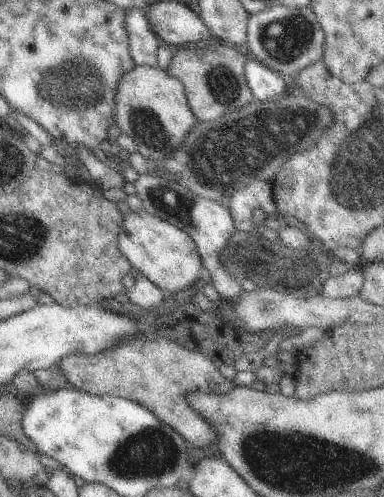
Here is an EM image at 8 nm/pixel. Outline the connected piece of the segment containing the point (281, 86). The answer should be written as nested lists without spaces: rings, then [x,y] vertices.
[[[249,58],[245,64],[247,86],[258,101],[275,101],[281,99],[286,90],[282,74],[265,67],[262,63]]]

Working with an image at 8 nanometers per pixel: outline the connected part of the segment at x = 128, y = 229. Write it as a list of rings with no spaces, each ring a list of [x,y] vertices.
[[[145,210],[130,213],[124,217],[117,239],[122,254],[131,265],[163,291],[180,292],[192,282],[200,280],[203,266],[196,243],[186,231],[167,220],[148,214]]]

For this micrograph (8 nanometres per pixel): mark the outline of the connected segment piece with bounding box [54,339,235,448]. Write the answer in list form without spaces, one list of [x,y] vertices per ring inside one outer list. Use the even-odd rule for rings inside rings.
[[[168,340],[120,341],[101,353],[66,355],[54,366],[62,370],[72,389],[94,396],[112,395],[134,401],[150,410],[158,420],[177,430],[188,444],[198,448],[204,444],[215,448],[215,433],[186,402],[185,394],[190,391],[220,394],[235,386],[220,374],[218,367],[207,356]]]

